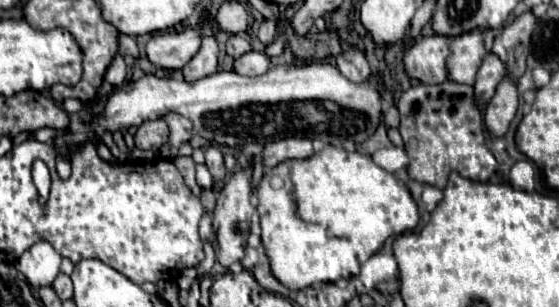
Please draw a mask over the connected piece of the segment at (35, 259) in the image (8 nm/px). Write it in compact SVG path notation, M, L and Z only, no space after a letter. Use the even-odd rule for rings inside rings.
M45 240L33 244L33 248L23 252L23 256L17 262L17 270L25 274L29 284L33 284L35 288L51 286L59 274L59 266L61 256L51 244L45 244Z

